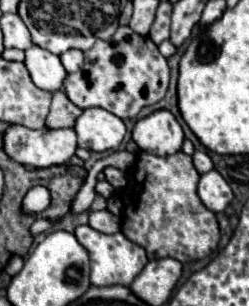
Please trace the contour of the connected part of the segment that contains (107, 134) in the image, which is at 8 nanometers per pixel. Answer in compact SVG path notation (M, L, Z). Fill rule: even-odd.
M86 108L78 116L74 130L78 146L92 152L116 150L126 134L124 122L104 108Z

